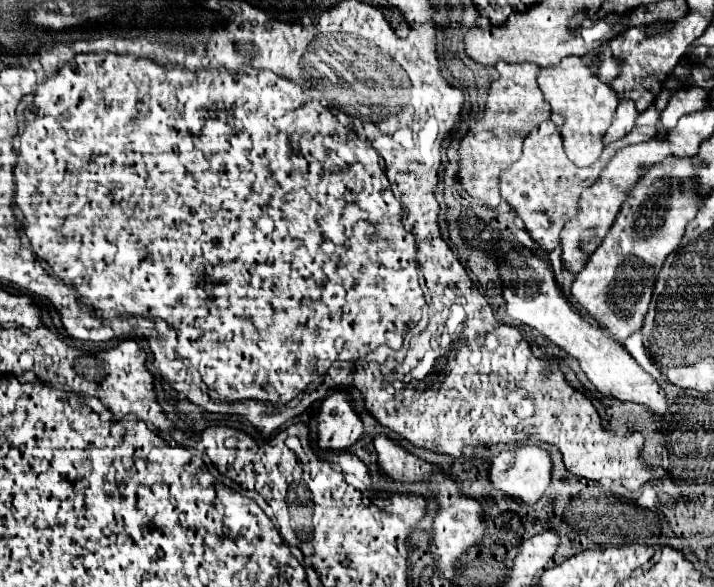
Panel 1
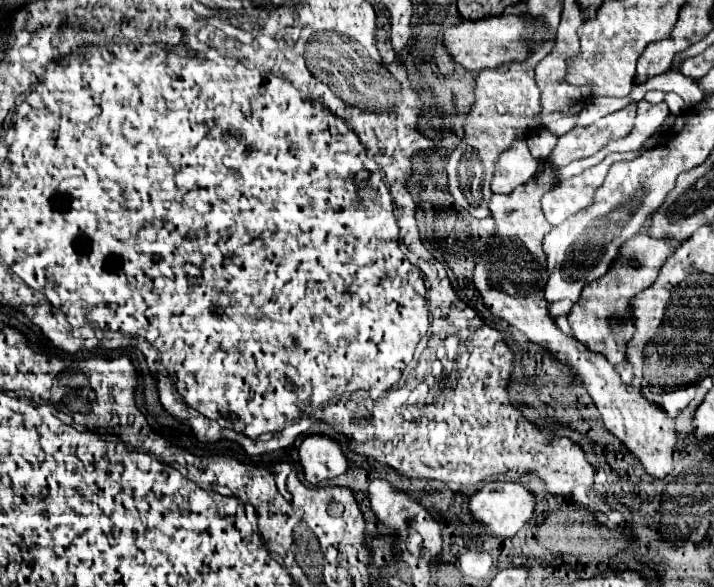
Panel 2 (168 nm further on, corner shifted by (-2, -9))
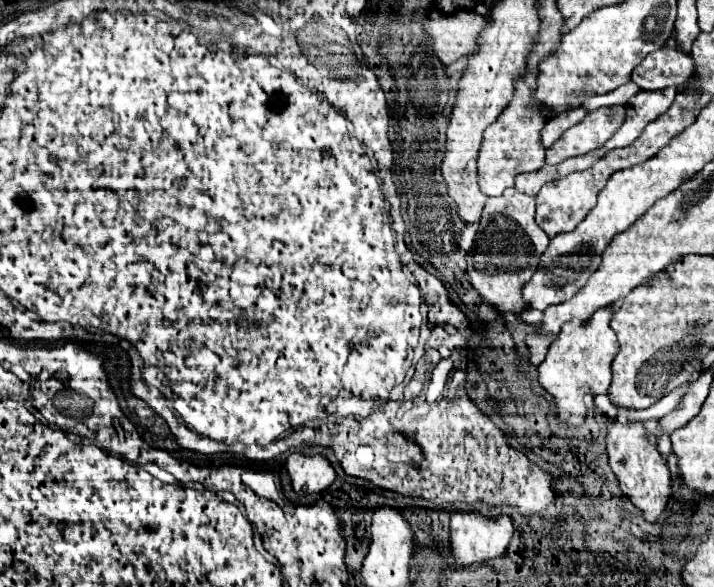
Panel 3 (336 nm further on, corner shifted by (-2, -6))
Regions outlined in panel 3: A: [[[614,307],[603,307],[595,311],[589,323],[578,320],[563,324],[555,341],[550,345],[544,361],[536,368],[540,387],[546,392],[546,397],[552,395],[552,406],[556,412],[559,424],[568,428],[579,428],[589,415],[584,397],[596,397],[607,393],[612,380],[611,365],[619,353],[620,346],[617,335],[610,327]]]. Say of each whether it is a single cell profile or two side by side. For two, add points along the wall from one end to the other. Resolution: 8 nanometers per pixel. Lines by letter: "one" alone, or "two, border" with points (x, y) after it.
A: one

